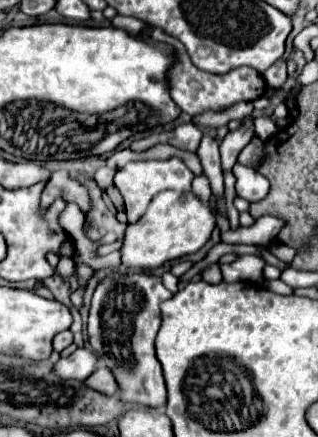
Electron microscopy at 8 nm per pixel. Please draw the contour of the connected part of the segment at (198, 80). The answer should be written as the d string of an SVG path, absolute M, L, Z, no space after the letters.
M152 27L150 29L150 35L146 35L146 37L152 37L156 41L168 43L168 45L172 45L176 49L178 61L176 61L176 65L170 71L170 93L172 93L174 103L184 113L188 113L190 117L202 115L206 111L224 111L224 109L228 109L228 107L232 107L234 103L240 103L240 101L254 101L254 99L262 97L264 91L266 91L264 77L260 73L254 73L250 67L234 69L234 71L230 71L226 75L212 75L212 73L206 73L206 71L194 67L194 63L190 61L184 45L178 39L166 35L162 29Z

